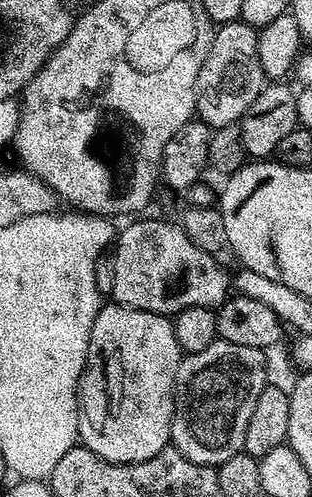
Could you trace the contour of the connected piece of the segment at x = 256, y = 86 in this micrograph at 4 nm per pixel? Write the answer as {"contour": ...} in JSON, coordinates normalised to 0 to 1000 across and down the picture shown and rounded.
{"contour":[[[772,40],[708,46],[686,62],[667,113],[654,113],[654,129],[628,161],[631,235],[676,258],[772,247],[808,201],[833,193],[856,165],[853,147],[833,137],[827,60]]]}

